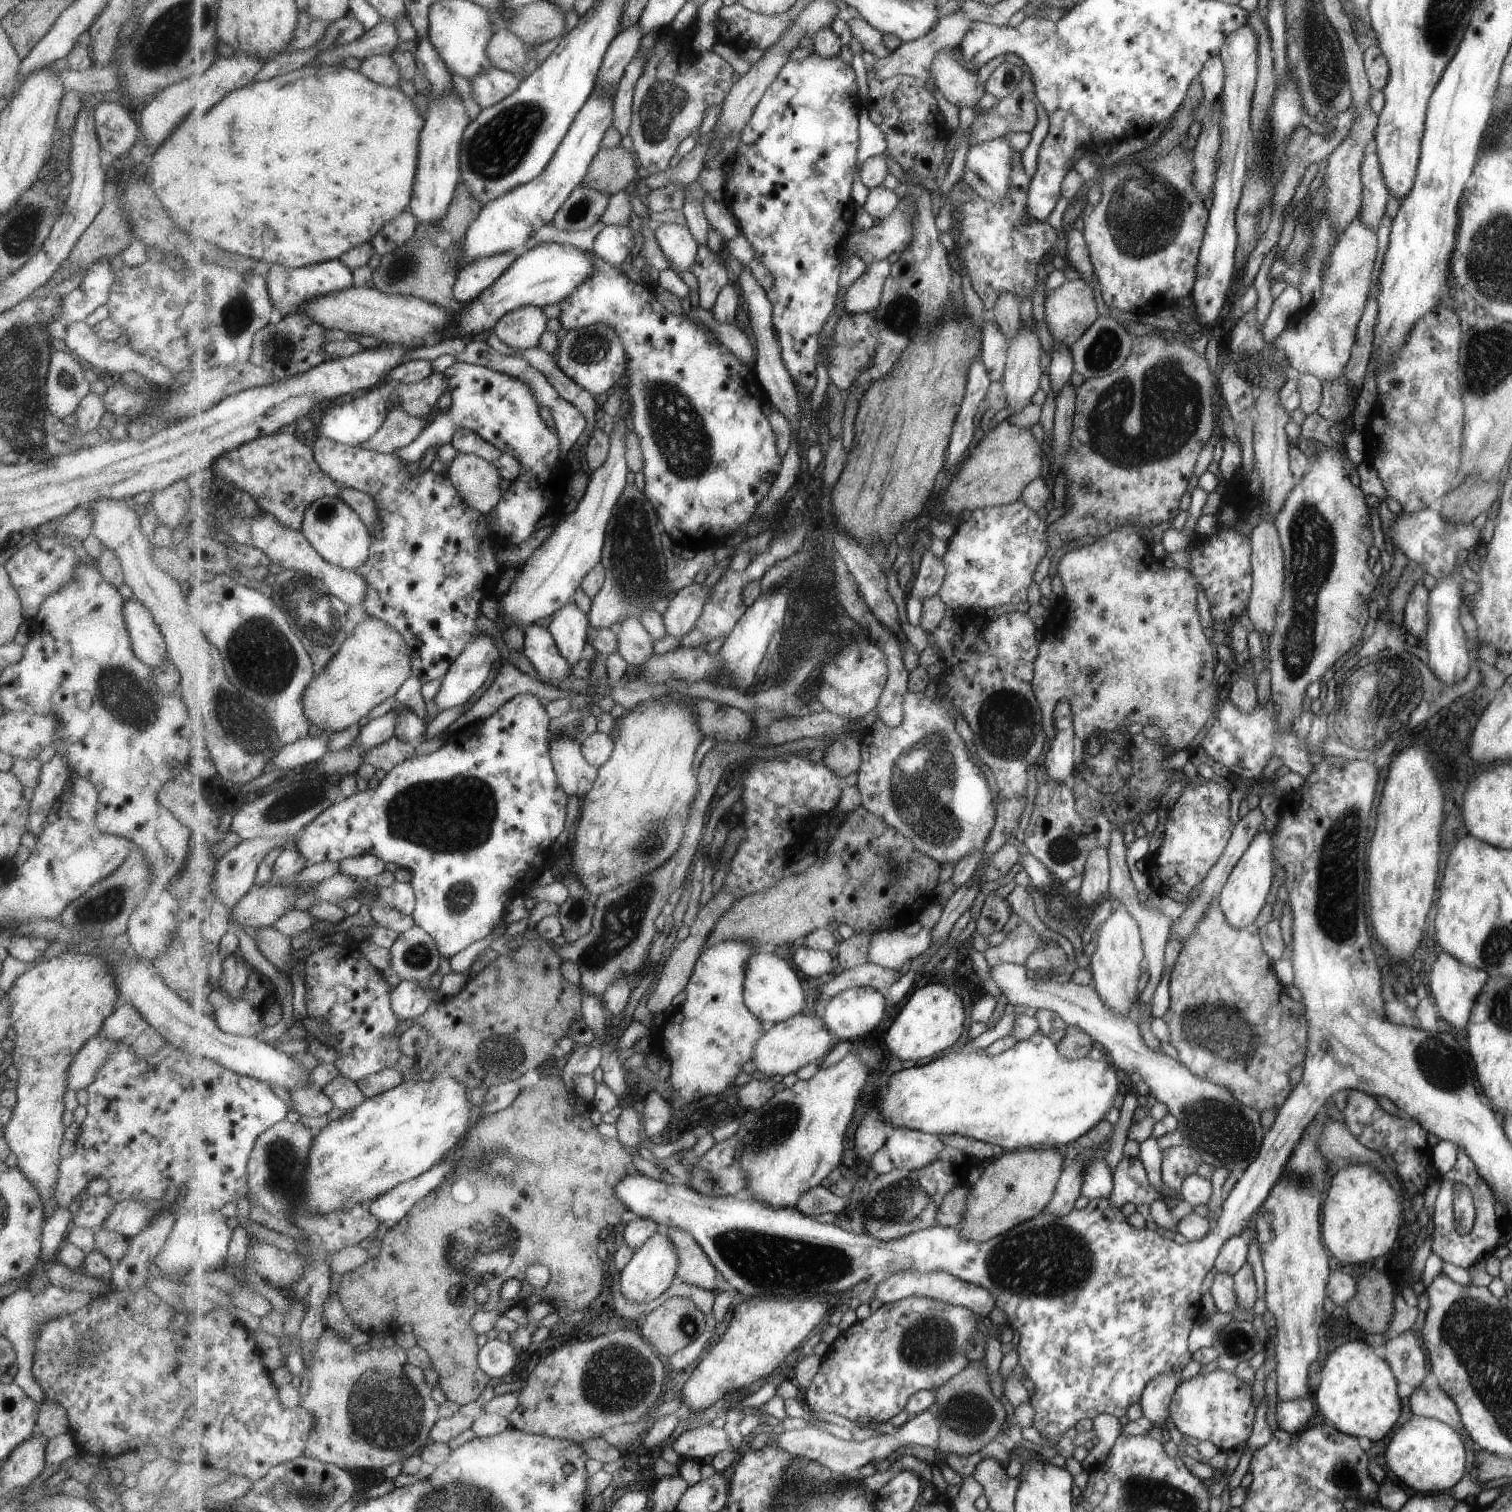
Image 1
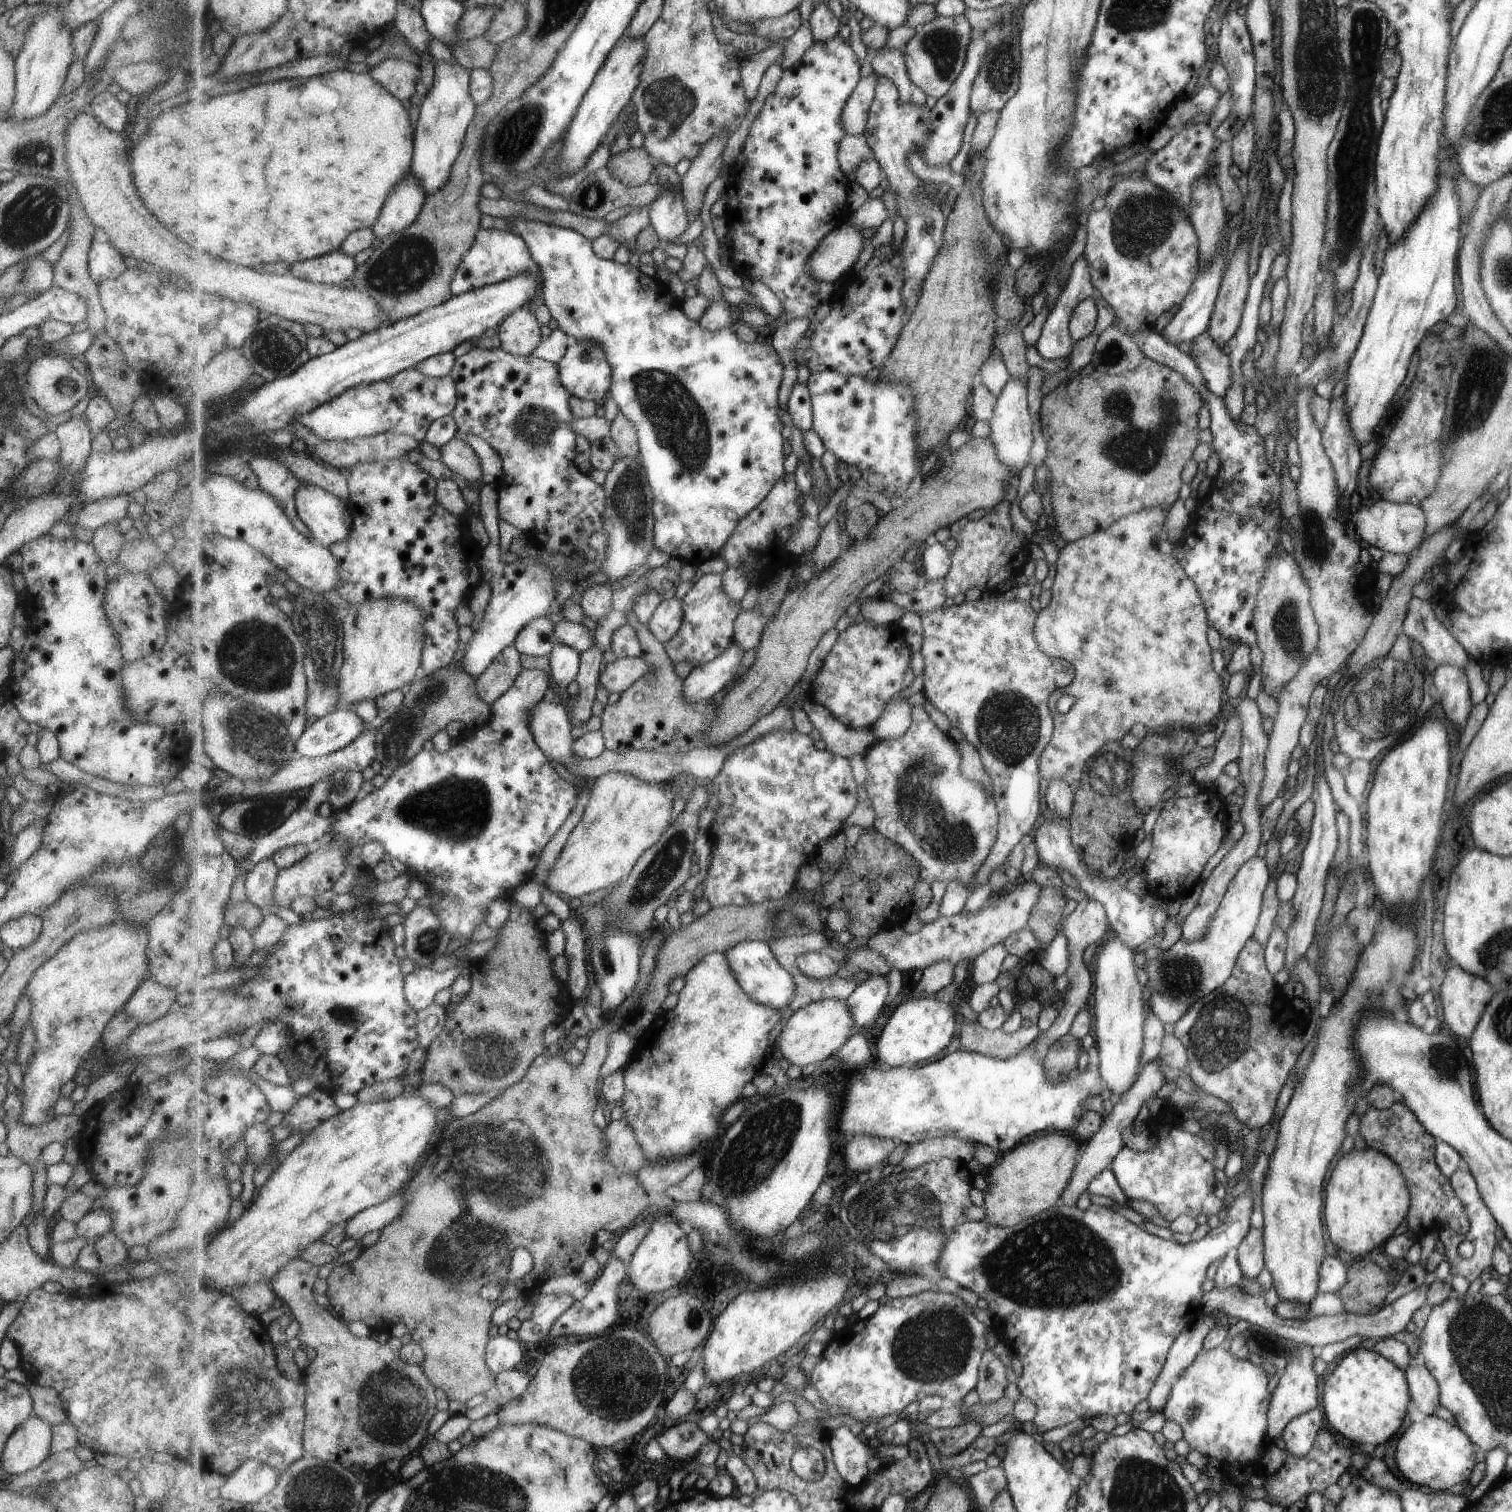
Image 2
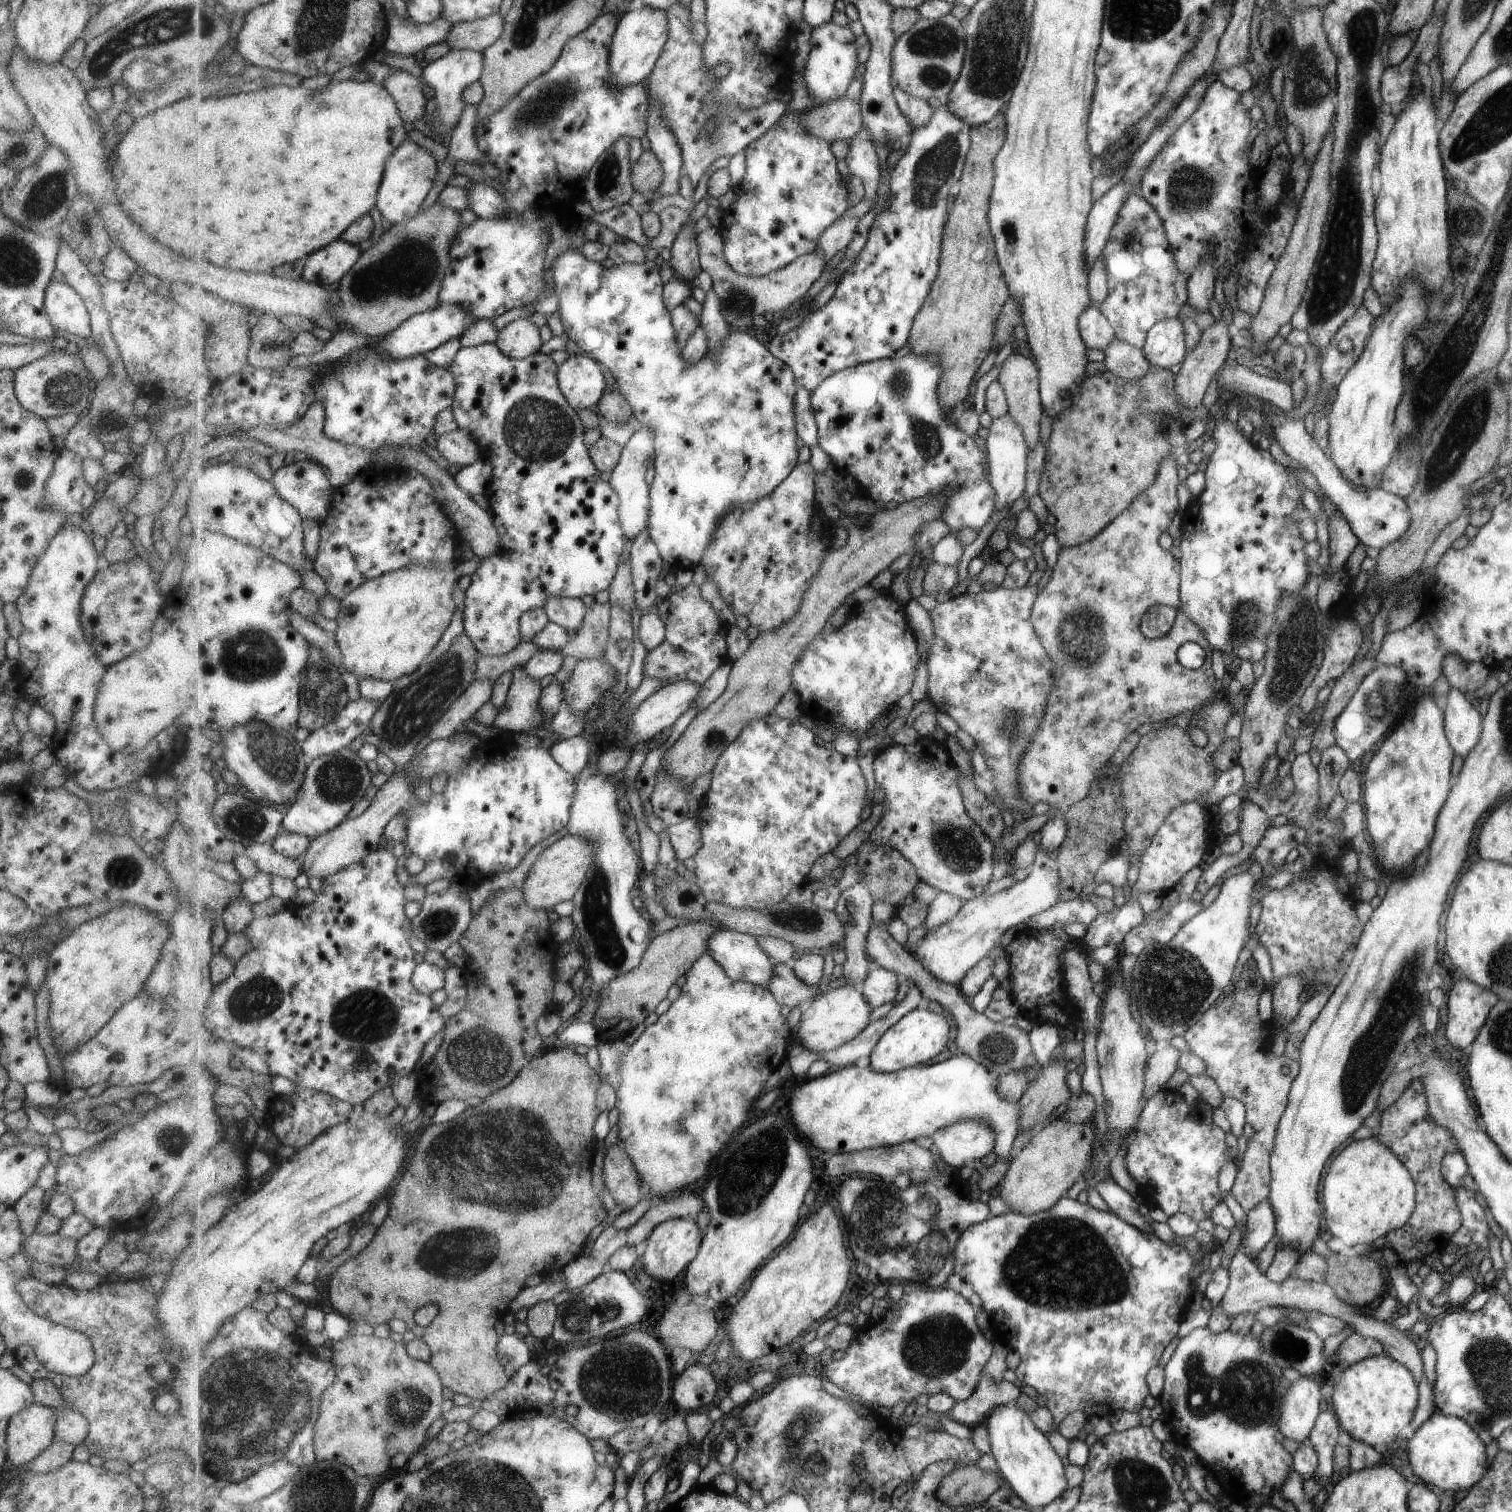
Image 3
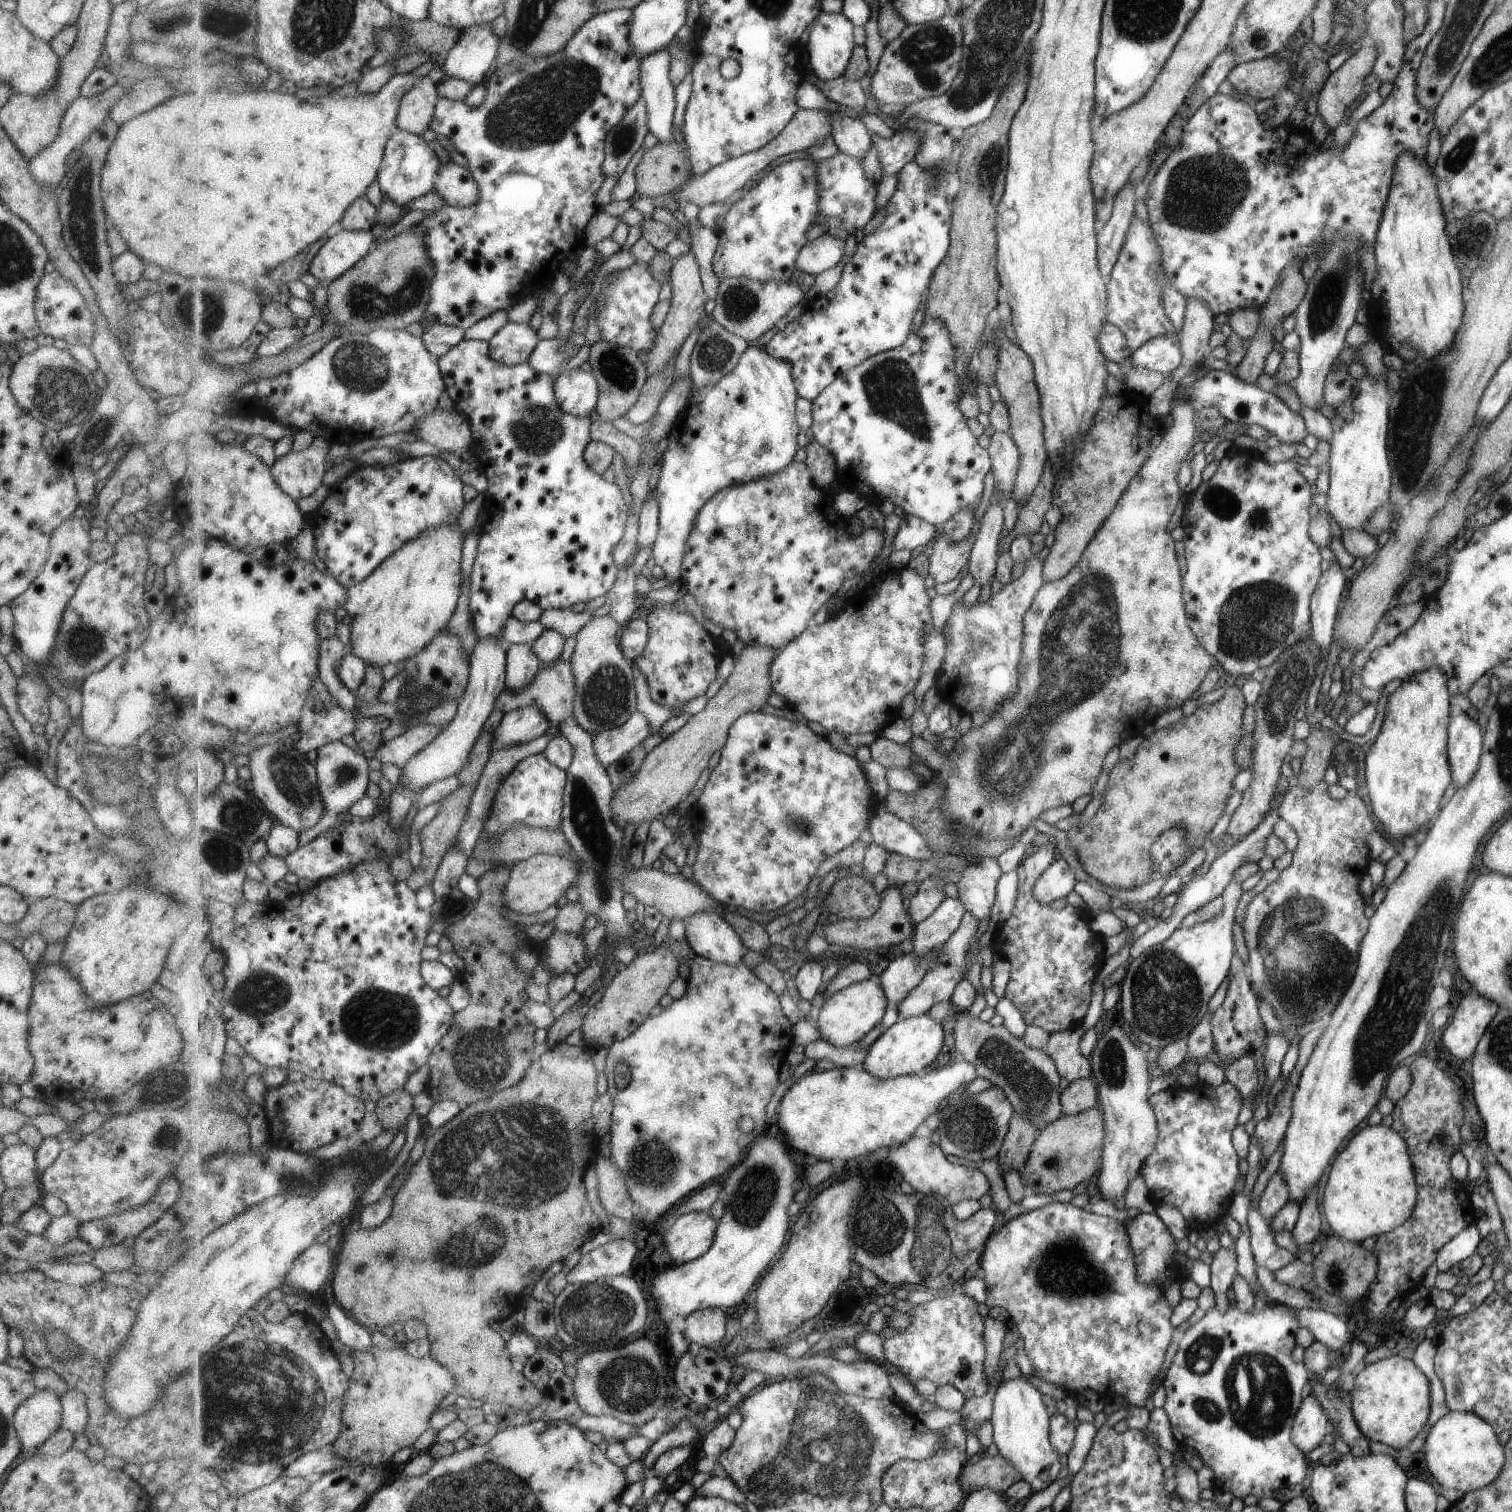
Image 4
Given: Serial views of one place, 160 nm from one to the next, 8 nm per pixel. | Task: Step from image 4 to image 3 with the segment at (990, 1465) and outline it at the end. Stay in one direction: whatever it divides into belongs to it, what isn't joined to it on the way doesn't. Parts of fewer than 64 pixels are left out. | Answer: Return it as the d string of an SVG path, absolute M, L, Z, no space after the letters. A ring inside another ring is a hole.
M976 1464L961 1465L943 1479L937 1496L953 1508L966 1506L970 1509L986 1505L989 1496L999 1487L997 1474L983 1472Z

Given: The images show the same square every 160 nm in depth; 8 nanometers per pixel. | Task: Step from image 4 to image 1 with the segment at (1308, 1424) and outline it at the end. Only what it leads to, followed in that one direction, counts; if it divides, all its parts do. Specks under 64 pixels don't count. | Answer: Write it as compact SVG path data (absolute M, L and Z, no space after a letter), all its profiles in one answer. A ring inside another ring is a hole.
M1325 1108L1305 1127L1284 1169L1253 1217L1258 1248L1264 1270L1266 1309L1275 1318L1277 1334L1269 1345L1276 1361L1276 1400L1305 1399L1307 1366L1318 1356L1317 1330L1322 1326L1323 1296L1329 1270L1327 1252L1319 1242L1319 1206L1325 1176L1325 1157L1318 1149L1324 1119L1330 1118Z

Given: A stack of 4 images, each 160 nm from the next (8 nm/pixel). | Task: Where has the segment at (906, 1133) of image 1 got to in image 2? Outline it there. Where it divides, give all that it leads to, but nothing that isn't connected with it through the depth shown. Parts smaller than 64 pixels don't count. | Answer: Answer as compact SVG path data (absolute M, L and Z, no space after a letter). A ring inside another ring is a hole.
M935 1137L908 1146L901 1164L903 1169L918 1169L929 1161L945 1157L967 1163L974 1157L976 1147L971 1141L957 1137Z

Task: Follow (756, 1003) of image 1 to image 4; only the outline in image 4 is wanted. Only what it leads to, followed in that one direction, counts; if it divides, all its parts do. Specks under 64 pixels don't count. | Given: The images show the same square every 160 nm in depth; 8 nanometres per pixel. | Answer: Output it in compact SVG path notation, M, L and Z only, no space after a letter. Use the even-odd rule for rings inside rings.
M711 911L692 914L686 934L696 955L718 963L739 964L749 949L740 934L719 913Z

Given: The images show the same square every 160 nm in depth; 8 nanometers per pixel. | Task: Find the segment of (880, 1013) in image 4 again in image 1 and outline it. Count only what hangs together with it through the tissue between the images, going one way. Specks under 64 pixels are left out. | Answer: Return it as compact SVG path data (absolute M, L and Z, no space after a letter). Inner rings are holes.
M809 1009L806 1012L796 1014L795 1016L792 1016L791 1018L788 1018L787 1020L781 1021L780 1023L775 1024L771 1030L767 1031L765 1033L764 1037L761 1037L759 1041L756 1042L756 1050L754 1051L754 1058L752 1059L753 1062L757 1066L757 1070L764 1072L766 1074L769 1074L770 1076L777 1076L777 1074L781 1075L782 1077L787 1076L788 1074L795 1073L797 1070L801 1070L803 1066L807 1066L809 1063L819 1063L829 1052L831 1052L831 1049L836 1044L834 1034L830 1031L830 1028L828 1027L828 1024L823 1021L823 1017L819 1010L816 1012L814 1009Z

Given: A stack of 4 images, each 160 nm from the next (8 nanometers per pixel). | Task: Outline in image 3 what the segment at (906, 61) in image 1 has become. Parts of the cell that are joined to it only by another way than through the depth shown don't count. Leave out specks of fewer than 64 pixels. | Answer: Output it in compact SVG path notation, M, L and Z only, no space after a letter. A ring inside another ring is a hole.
M843 97L815 107L804 116L802 122L809 133L830 143L852 139L864 124L860 98L857 101Z

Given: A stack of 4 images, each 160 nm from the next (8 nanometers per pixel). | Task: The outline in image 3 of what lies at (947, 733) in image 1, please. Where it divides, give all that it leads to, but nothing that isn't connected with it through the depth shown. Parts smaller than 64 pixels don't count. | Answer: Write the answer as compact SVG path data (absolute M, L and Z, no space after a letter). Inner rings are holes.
M922 736L918 743L912 745L894 742L874 757L873 769L876 781L872 786L884 789L886 813L871 833L870 840L905 854L905 858L917 866L922 880L940 891L954 894L965 902L983 896L985 888L993 880L996 846L966 809L964 794L959 786L961 772L947 745L938 743L931 736Z

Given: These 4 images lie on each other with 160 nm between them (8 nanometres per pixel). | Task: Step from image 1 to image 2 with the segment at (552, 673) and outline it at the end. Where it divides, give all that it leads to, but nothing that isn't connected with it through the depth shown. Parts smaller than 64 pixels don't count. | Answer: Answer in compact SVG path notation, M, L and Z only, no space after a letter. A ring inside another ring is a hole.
M549 614L540 616L524 626L514 645L521 654L549 657L557 644L554 628Z

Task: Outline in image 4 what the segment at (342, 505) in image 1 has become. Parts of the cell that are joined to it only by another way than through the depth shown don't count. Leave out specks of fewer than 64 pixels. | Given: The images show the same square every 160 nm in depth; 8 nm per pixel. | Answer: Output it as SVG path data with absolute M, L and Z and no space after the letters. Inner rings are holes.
M317 437L302 451L291 451L272 466L272 471L281 485L293 498L313 494L329 468L328 456L331 444L326 438Z

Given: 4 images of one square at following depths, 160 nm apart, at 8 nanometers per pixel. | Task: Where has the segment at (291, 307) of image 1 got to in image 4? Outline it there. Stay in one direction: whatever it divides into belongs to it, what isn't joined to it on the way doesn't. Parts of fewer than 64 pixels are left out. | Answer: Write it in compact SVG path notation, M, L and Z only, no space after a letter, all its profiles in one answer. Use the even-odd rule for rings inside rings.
M342 228L316 254L310 266L310 274L319 281L333 282L369 256L374 243L371 229Z

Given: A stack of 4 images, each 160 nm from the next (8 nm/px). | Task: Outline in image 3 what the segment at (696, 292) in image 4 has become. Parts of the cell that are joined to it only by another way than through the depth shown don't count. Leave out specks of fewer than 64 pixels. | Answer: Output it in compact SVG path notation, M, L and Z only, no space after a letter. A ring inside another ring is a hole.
M695 223L686 224L671 248L669 261L674 277L693 281L694 287L697 287L696 276L699 276L699 271L703 269L700 261L698 234L699 228L695 227Z

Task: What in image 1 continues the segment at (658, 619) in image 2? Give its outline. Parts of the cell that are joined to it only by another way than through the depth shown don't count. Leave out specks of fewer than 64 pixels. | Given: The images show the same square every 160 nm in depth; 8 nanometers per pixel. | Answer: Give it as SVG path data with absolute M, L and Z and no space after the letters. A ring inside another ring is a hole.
M691 583L668 600L662 610L668 632L677 637L688 635L698 623L710 588Z

